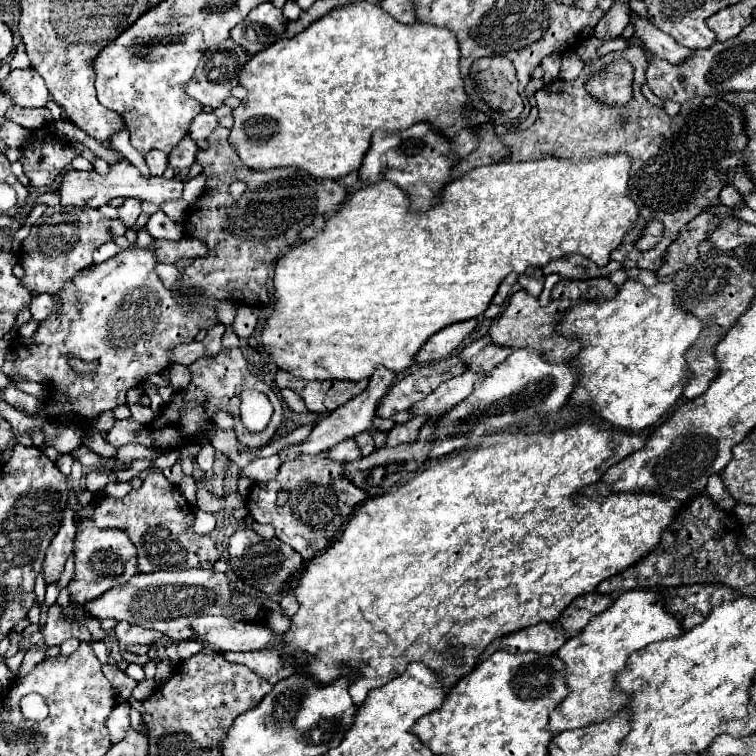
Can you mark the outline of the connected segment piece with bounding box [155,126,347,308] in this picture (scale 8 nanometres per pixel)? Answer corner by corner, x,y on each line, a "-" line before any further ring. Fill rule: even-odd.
217,126
215,134
211,134
207,142
209,148
199,150
197,154
197,162
203,166
201,174
207,182
197,202
187,208
185,236
207,242
209,252
207,256
197,258
183,274
171,264
157,264
155,272
167,288
179,282
183,294
197,292
245,306
267,306
269,292
265,290
265,284
273,264
297,242
301,242
299,232
305,226
311,226
317,214
333,214
341,206
347,192
335,180
309,180
307,184
299,186
269,188
269,184
265,186
253,170
239,162
237,152
227,142
225,128
-
233,180
247,184
241,198
233,198
229,194

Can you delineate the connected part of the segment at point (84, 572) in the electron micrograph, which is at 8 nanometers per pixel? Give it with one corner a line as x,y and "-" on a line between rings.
75,516
75,524
77,524
75,550
73,550
75,576
69,582
69,594
73,604
85,604
99,598
113,586
129,582
129,578
137,574
137,550
123,530
97,528
91,518
79,516

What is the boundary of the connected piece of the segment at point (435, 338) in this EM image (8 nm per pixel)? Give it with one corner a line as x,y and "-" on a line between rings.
471,318
471,320
457,322
457,324
451,324
443,330
439,330
419,350
419,354
415,356
415,362
429,364
433,360
441,360
441,358
449,356
451,352
455,352
463,346
463,342
469,338
469,334
475,330
475,326
477,326
477,318

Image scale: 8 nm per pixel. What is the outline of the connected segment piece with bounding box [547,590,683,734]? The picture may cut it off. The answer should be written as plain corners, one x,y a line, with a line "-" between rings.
651,590
623,592
609,610
593,616
591,622
583,628
583,632
579,632
575,638
569,638
567,644
563,644
557,652
557,656
567,666
565,682
569,688
569,696
551,712
547,730
559,734
571,728
585,728
611,718
623,708
623,704
613,694
613,686
615,674
623,670
627,658
635,650
681,634
681,622
665,610
661,594

